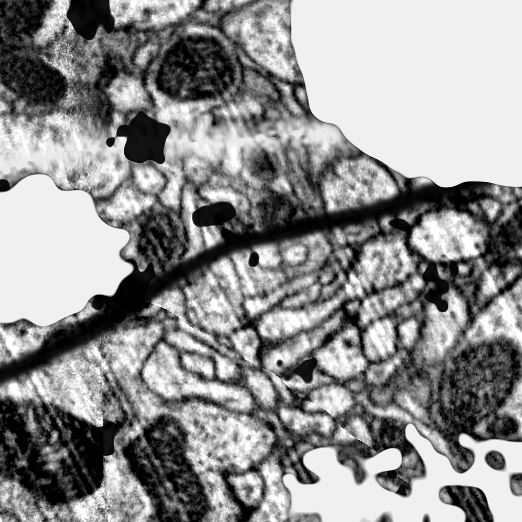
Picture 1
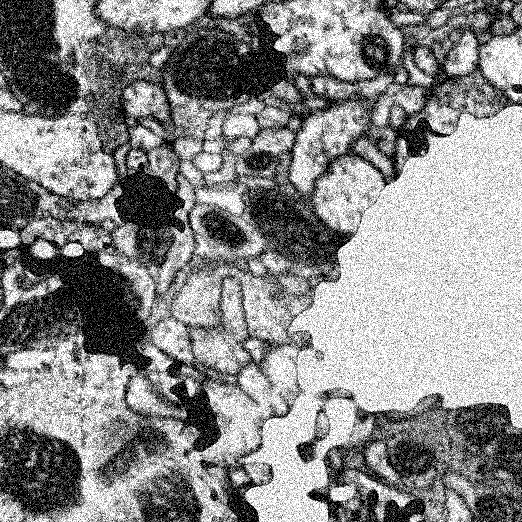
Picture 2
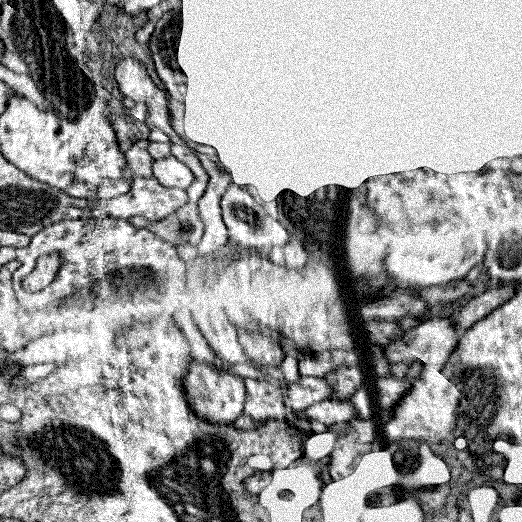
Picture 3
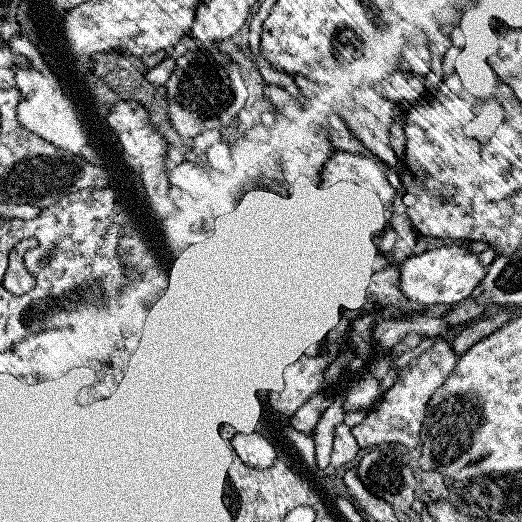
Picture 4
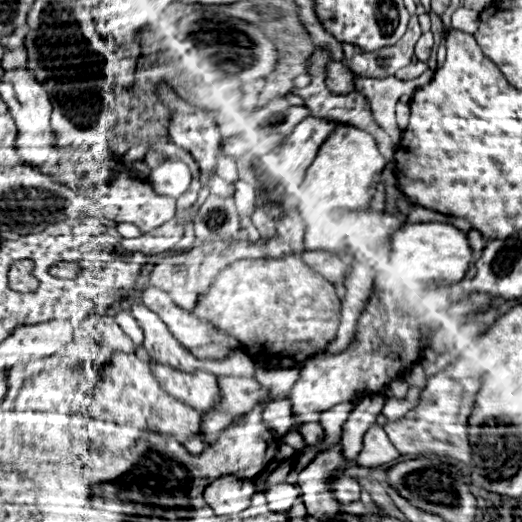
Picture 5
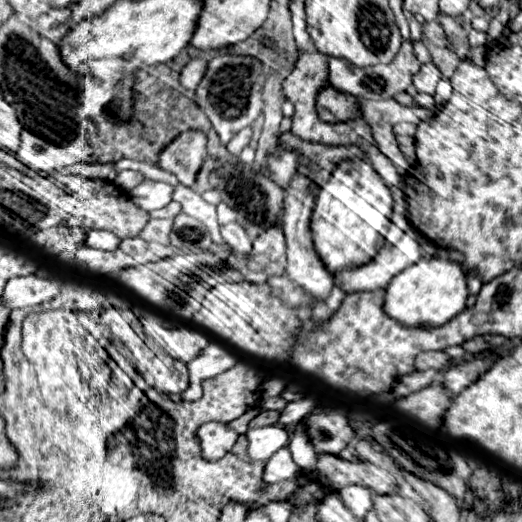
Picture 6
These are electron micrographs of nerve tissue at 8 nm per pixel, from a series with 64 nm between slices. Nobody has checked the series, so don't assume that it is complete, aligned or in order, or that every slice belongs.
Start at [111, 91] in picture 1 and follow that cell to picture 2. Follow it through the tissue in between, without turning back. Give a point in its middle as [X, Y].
[141, 100]

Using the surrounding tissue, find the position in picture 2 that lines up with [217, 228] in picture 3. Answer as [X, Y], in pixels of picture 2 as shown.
[180, 237]

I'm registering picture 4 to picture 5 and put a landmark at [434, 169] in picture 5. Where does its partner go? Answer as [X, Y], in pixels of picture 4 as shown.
[443, 196]

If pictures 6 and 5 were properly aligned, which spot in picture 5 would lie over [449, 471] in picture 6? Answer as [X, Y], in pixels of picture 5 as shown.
[460, 512]

